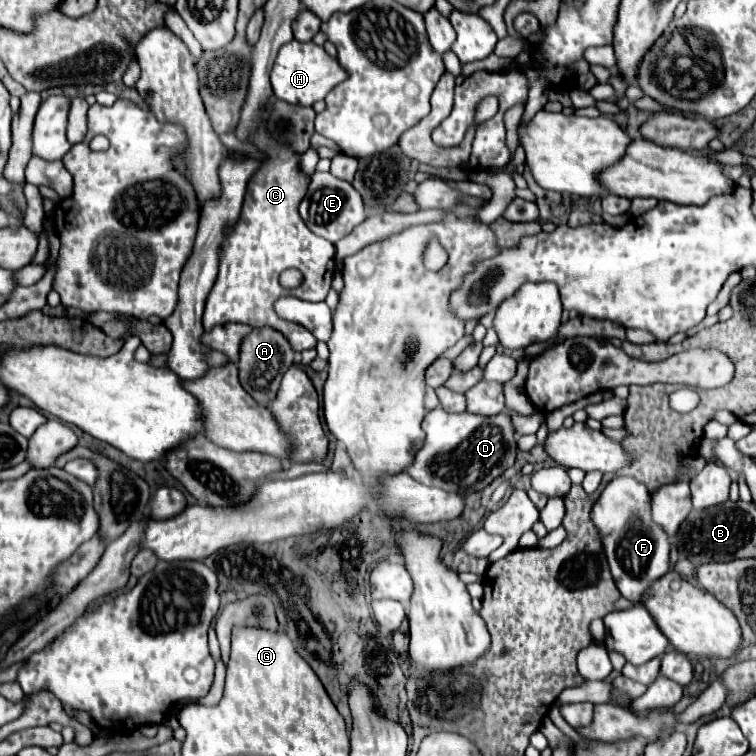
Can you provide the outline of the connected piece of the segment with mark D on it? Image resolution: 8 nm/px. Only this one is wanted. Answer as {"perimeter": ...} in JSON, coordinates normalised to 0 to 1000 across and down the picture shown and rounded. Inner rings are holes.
{"perimeter":[[[574,540],[561,550],[558,569],[563,571],[563,582],[550,598],[548,611],[537,619],[537,624],[556,640],[577,643],[614,659],[622,651],[635,651],[648,643],[683,611],[685,571],[669,542],[656,550],[632,550],[622,545],[595,548],[585,540]],[[608,587],[611,593],[606,593]]]}

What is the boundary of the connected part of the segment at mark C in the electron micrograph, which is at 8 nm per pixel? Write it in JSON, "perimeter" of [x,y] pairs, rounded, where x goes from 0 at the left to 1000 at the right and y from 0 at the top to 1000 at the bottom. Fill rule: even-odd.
{"perimeter":[[[347,167],[339,172],[333,188],[354,204],[354,212],[347,214],[341,228],[328,241],[320,283],[294,320],[296,328],[291,328],[288,368],[275,389],[267,426],[270,437],[280,437],[280,431],[299,426],[354,431],[376,442],[389,466],[397,468],[405,460],[415,460],[418,447],[405,434],[370,423],[362,413],[362,399],[370,392],[392,392],[407,399],[429,397],[442,362],[442,323],[413,310],[394,283],[394,270],[410,241],[394,222],[394,206],[378,193],[368,193],[354,185]],[[378,354],[392,354],[399,360],[402,370],[394,381],[378,384],[370,376],[370,362]]]}

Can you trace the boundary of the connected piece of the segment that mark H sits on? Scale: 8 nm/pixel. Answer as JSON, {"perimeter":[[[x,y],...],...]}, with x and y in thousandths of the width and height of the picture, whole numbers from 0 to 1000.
{"perimeter":[[[386,53],[370,63],[357,98],[362,127],[368,132],[397,138],[397,140],[413,140],[415,135],[429,132],[429,127],[452,106],[458,106],[458,95],[452,93],[447,79],[437,77],[426,61],[418,61],[415,56],[394,56],[394,53]]]}

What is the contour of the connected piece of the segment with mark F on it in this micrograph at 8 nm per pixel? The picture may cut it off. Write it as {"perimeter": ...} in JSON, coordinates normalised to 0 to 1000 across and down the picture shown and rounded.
{"perimeter":[[[831,630],[812,632],[783,672],[783,690],[796,706],[804,746],[820,786],[836,799],[849,799],[862,772],[886,754],[886,717],[878,701],[860,685],[860,653],[854,643]]]}

